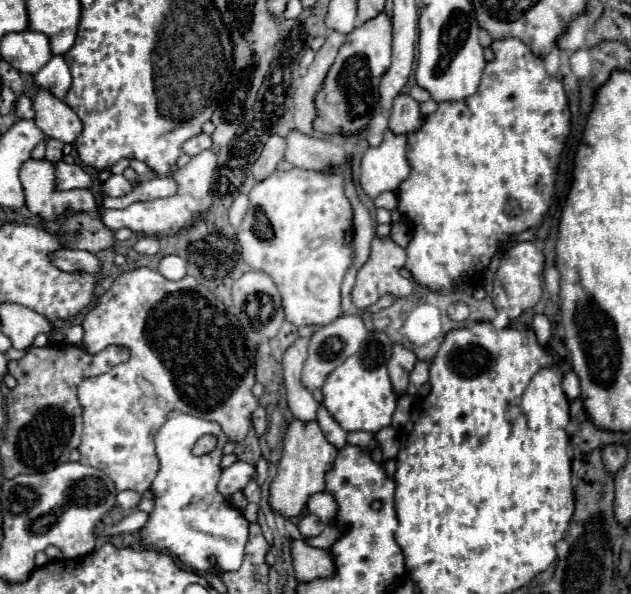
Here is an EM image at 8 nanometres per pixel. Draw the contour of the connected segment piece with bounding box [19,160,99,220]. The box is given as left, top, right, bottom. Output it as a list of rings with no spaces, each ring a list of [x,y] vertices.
[[[27,160],[19,178],[25,190],[27,208],[47,220],[55,220],[65,210],[97,210],[97,202],[89,190],[55,190],[55,166],[47,160]]]

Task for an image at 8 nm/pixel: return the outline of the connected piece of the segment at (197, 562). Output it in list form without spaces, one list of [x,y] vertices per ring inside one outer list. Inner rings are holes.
[[[171,412],[165,424],[155,436],[155,448],[159,458],[159,472],[151,484],[155,508],[149,512],[145,526],[139,530],[139,542],[155,550],[167,550],[181,560],[191,570],[207,574],[225,574],[233,572],[243,562],[243,548],[249,534],[249,522],[243,516],[243,510],[229,504],[227,496],[217,490],[221,476],[221,456],[227,436],[221,432],[221,426],[211,420],[189,416],[185,412]],[[205,434],[215,434],[219,438],[217,448],[211,454],[195,456],[193,446]],[[209,556],[215,556],[217,562],[211,564]]]

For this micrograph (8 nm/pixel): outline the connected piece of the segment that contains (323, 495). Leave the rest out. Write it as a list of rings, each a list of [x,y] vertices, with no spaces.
[[[319,492],[319,494],[315,494],[315,496],[309,498],[307,510],[309,510],[311,514],[315,514],[321,522],[327,522],[327,524],[329,524],[329,522],[333,522],[335,516],[337,516],[337,502],[335,502],[333,494],[329,494],[329,492]]]

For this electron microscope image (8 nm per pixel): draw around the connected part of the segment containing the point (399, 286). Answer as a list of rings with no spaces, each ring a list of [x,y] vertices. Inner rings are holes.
[[[375,236],[373,244],[371,244],[369,260],[361,266],[361,272],[357,272],[357,280],[355,280],[355,286],[353,286],[353,304],[359,310],[367,310],[385,294],[393,294],[395,298],[409,296],[413,292],[415,282],[401,276],[399,270],[403,268],[403,264],[405,264],[405,250],[401,246],[397,246],[391,238]]]

